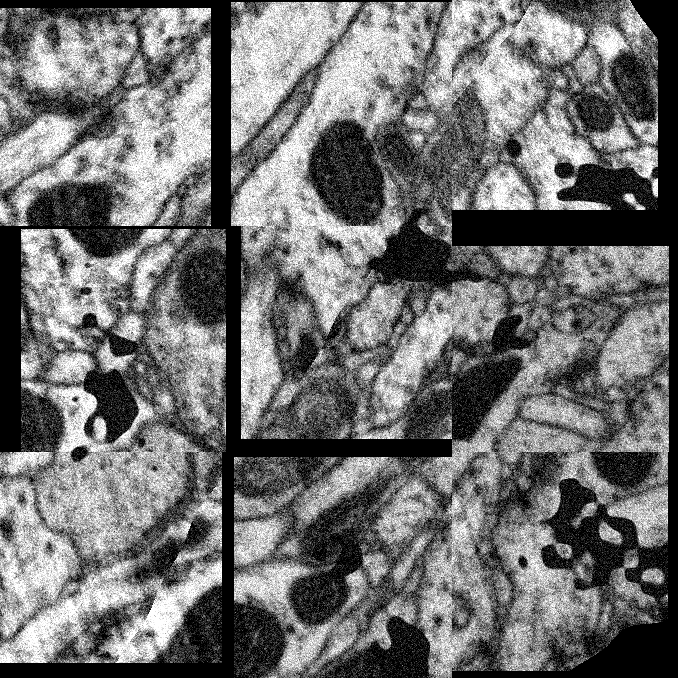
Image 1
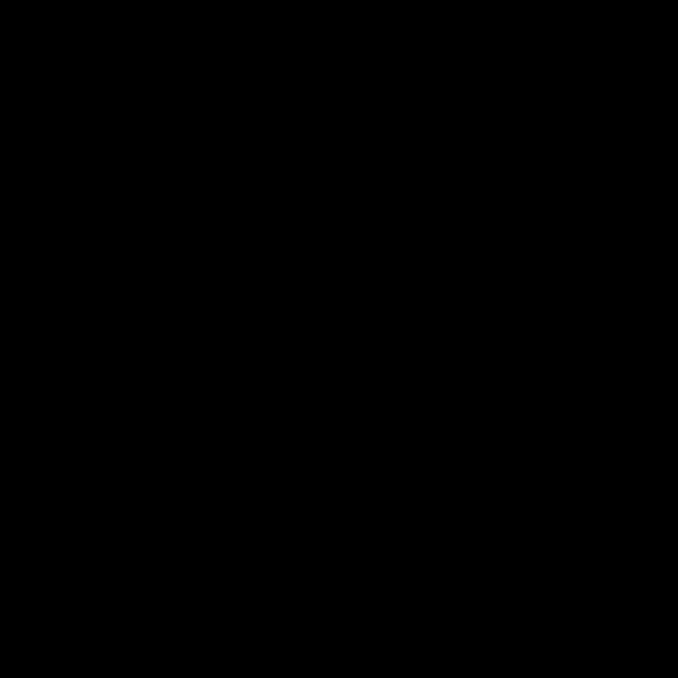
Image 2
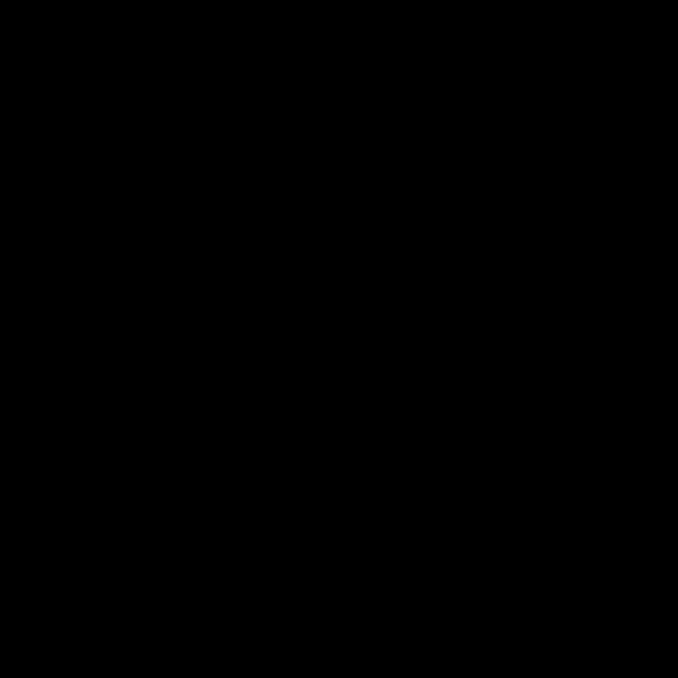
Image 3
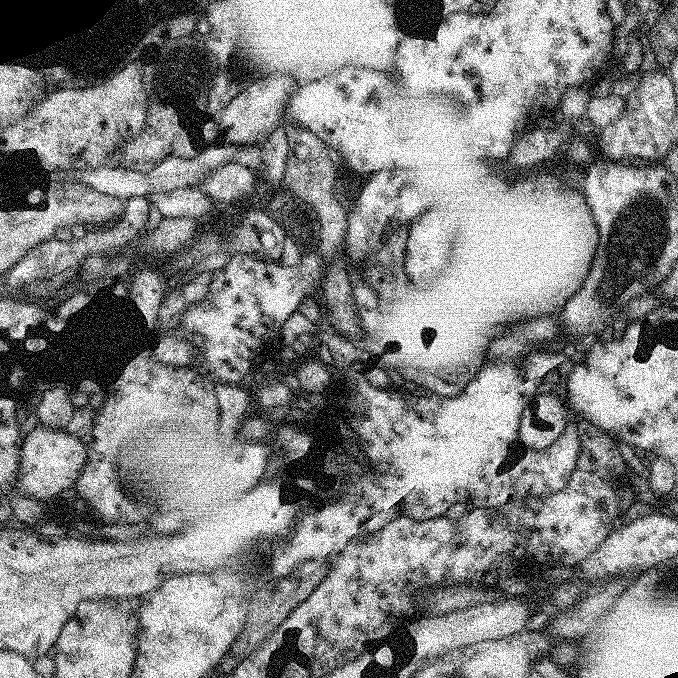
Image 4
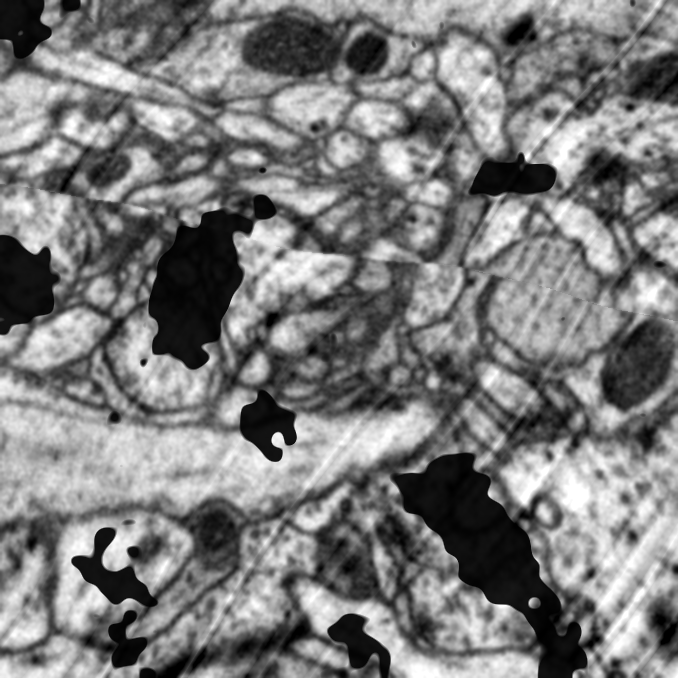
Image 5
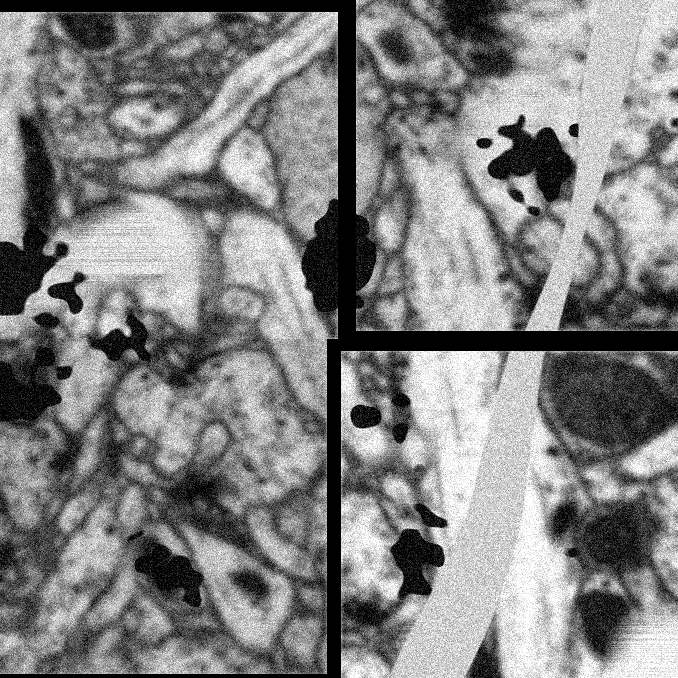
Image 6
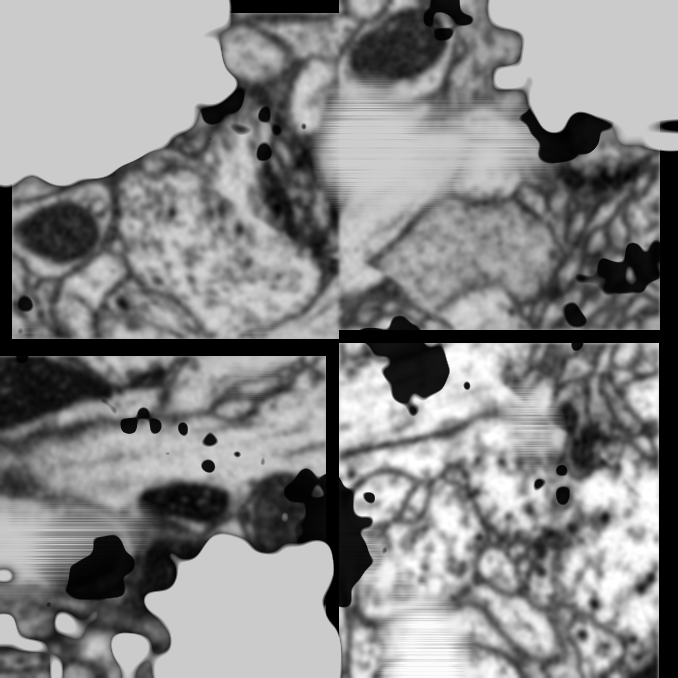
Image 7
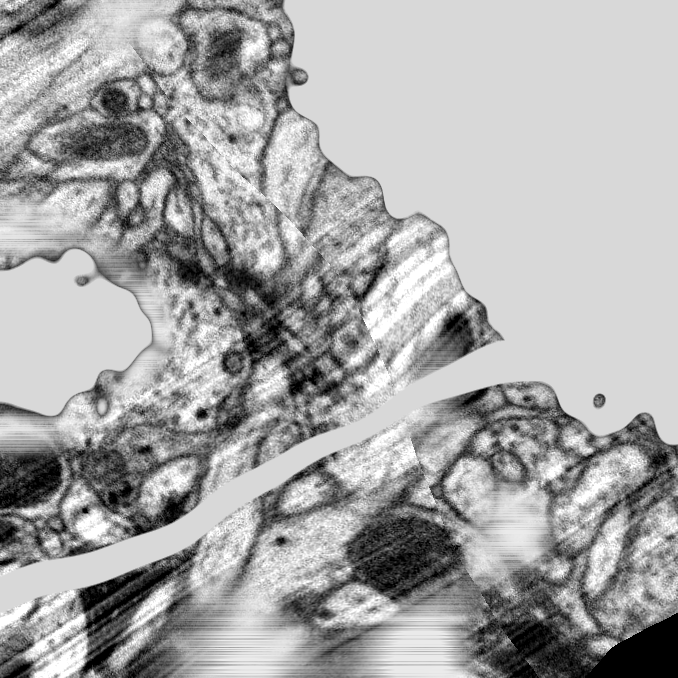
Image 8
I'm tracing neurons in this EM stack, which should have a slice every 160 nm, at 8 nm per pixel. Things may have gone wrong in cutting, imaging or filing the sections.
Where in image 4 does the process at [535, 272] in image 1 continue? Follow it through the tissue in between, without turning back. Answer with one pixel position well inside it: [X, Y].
[55, 457]

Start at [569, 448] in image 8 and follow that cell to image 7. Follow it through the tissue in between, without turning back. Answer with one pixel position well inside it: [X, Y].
[495, 568]

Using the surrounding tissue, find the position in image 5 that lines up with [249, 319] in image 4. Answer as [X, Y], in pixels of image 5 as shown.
[276, 273]

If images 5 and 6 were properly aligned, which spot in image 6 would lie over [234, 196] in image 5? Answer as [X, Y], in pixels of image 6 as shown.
[175, 400]

